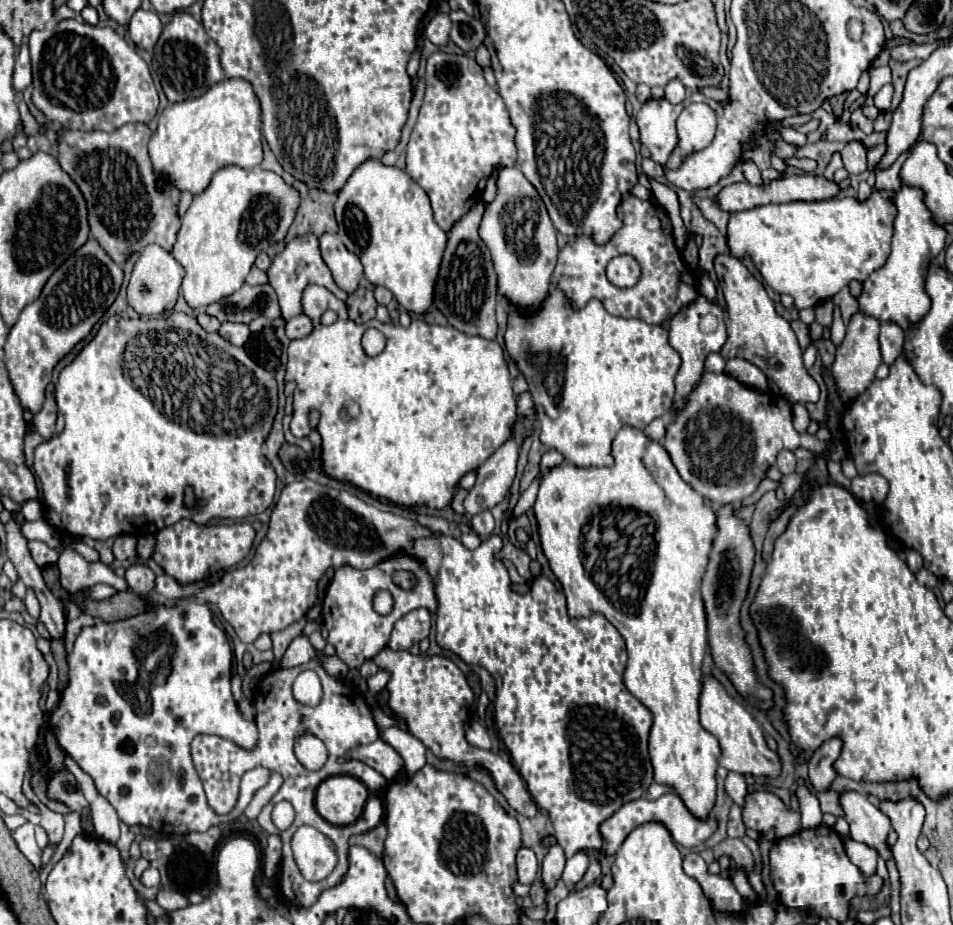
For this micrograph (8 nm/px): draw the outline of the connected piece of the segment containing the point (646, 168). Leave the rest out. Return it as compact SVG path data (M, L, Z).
M642 159L642 171L644 171L650 179L656 179L656 177L664 175L664 167L662 167L662 165L656 165L652 159Z

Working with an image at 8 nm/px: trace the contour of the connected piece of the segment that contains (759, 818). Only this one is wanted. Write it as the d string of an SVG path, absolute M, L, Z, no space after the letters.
M752 791L744 803L744 825L756 829L760 835L774 829L776 839L796 833L800 827L800 813L790 811L782 799L768 791Z

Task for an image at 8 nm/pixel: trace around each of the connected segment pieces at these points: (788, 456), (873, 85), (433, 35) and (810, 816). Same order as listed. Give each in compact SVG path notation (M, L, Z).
M780 451L778 453L778 469L782 471L782 475L790 475L790 473L794 473L796 471L796 457L794 457L794 453L792 451Z
M878 67L878 69L870 69L870 89L866 95L876 95L878 89L886 83L890 83L892 75L890 75L890 67Z
M438 13L426 27L426 37L434 45L446 45L448 43L448 33L450 33L450 17L448 13Z
M800 781L800 789L798 789L798 799L800 799L800 813L802 813L802 827L810 829L810 827L818 827L822 823L822 811L818 805L818 799L804 787L804 783Z

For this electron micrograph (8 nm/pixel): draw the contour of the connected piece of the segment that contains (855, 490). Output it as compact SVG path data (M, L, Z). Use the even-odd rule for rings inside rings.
M868 473L868 475L858 475L852 479L850 493L854 497L864 499L866 503L876 503L880 505L884 497L888 495L888 481L878 475L878 473Z

